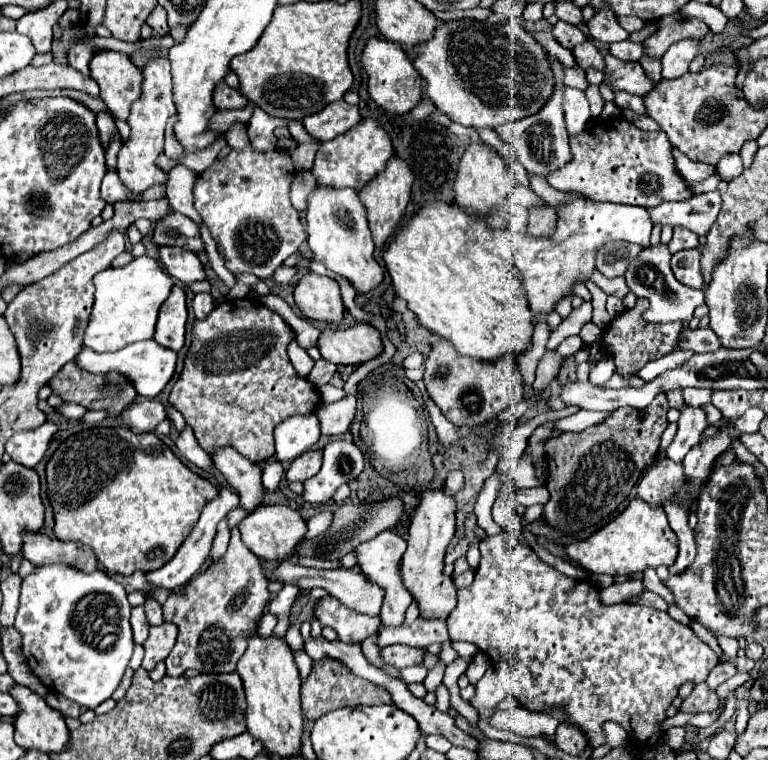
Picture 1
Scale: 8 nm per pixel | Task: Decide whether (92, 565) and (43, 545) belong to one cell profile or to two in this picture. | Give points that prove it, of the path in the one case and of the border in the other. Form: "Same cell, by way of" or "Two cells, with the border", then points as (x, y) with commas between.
Same cell, by way of (68, 552)

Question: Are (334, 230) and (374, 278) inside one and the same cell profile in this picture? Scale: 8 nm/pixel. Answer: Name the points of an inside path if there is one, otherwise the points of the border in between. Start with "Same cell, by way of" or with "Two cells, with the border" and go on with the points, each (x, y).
Same cell, by way of (353, 253)

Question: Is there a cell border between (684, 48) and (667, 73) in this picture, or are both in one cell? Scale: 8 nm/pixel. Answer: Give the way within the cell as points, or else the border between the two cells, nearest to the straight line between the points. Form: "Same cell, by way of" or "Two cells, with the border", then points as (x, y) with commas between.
Same cell, by way of (668, 63)

